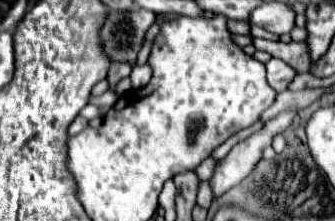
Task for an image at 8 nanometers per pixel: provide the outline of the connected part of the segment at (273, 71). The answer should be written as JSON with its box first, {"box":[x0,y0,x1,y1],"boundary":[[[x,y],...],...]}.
{"box":[266,58,294,92],"boundary":[[[270,58],[268,62],[266,62],[266,72],[268,72],[268,84],[276,90],[276,92],[284,92],[286,90],[286,86],[288,86],[288,82],[294,78],[294,70],[286,64],[286,62],[282,62],[282,60],[278,60],[278,58]]]}

